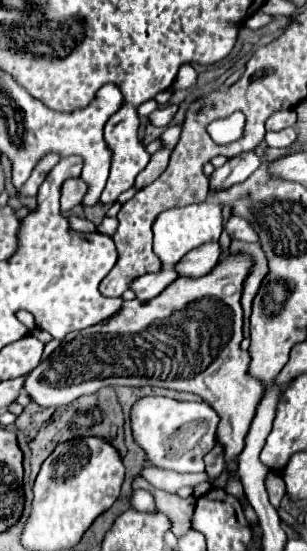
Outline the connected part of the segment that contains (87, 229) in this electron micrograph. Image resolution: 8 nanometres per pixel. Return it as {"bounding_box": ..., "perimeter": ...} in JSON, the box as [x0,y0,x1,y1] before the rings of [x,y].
{"bounding_box":[68,216,96,234],"perimeter":[[[68,216],[68,224],[70,224],[70,228],[76,230],[76,232],[84,232],[84,234],[96,232],[96,225],[86,218]]]}

